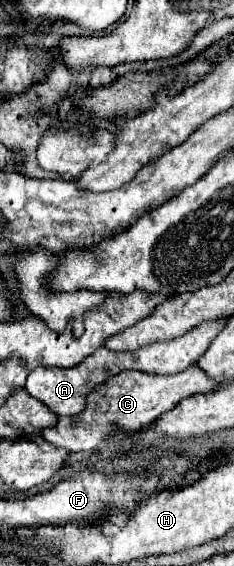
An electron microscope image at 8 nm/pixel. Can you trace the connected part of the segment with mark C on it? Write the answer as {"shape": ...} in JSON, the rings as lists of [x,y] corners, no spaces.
{"shape":[[[191,365],[187,371],[177,375],[145,375],[141,371],[121,371],[119,375],[113,375],[107,383],[97,387],[93,393],[89,393],[87,407],[77,417],[59,417],[59,423],[51,429],[45,429],[41,437],[55,445],[65,447],[71,453],[93,453],[101,447],[101,443],[111,435],[111,429],[121,431],[139,431],[143,427],[149,427],[155,423],[163,413],[171,411],[181,399],[197,393],[209,393],[215,389],[217,383],[209,379],[197,365]]]}

